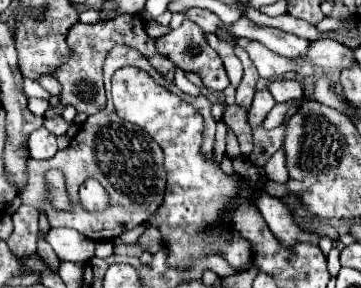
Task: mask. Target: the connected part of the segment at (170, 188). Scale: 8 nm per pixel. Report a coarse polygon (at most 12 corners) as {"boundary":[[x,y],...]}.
{"boundary":[[122,67],[112,101],[164,149],[156,227],[172,269],[254,247],[226,221],[240,173],[202,153],[202,115]]}

